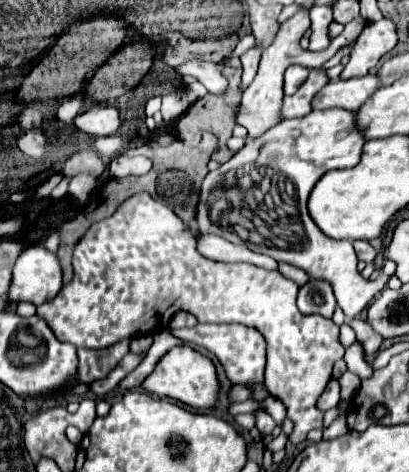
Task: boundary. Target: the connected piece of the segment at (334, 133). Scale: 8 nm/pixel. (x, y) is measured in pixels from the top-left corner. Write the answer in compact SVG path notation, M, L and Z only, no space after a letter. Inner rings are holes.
M330 108L330 110L312 110L306 116L290 118L278 124L276 128L262 134L258 140L246 142L246 146L236 152L236 156L230 158L230 162L222 164L218 170L210 172L200 190L200 204L198 204L198 230L200 232L214 232L224 238L228 238L234 244L246 244L250 250L268 254L278 262L290 262L302 270L306 270L310 276L318 276L322 280L328 280L336 292L338 306L348 318L360 316L368 304L372 304L374 296L382 292L382 288L388 286L390 276L366 280L358 272L356 264L356 252L352 248L350 240L330 240L316 224L310 220L308 212L308 196L314 188L314 184L334 168L354 168L362 156L362 146L366 144L366 138L362 136L362 130L356 124L356 112L346 108Z

